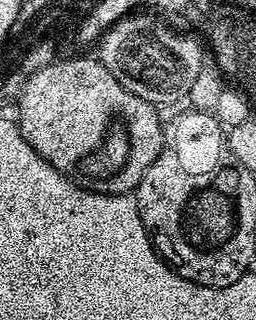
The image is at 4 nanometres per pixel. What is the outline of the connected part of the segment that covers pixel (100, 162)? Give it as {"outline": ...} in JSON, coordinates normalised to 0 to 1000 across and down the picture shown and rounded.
{"outline":[[[379,175],[352,178],[273,178],[262,191],[223,184],[188,209],[168,209],[121,228],[105,256],[94,259],[86,294],[66,325],[63,388],[78,413],[94,422],[129,466],[176,497],[203,522],[219,522],[219,534],[234,534],[254,553],[270,553],[305,569],[309,578],[367,594],[371,603],[500,603],[520,606],[523,588],[547,572],[547,559],[563,559],[563,547],[578,534],[578,522],[594,522],[594,509],[609,497],[609,484],[625,484],[633,469],[633,419],[641,413],[637,369],[617,369],[621,344],[605,331],[582,328],[563,309],[547,309],[531,297],[516,297],[516,284],[500,284],[453,247],[453,234],[438,234],[438,222],[422,222],[422,209],[406,209]]]}

